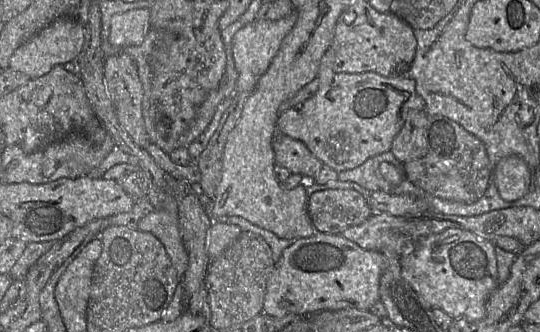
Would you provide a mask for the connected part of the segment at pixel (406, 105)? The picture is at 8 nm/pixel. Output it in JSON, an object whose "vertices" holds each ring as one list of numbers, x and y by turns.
{"vertices":[[328,49,319,58,317,80,318,89,309,99,303,104,297,104,295,108,279,113,276,121,277,132,303,142,323,166,337,172,356,168,368,158,388,152,408,113,425,109,425,102,416,92,414,80,408,75,384,77,371,71,335,72,328,65]]}

